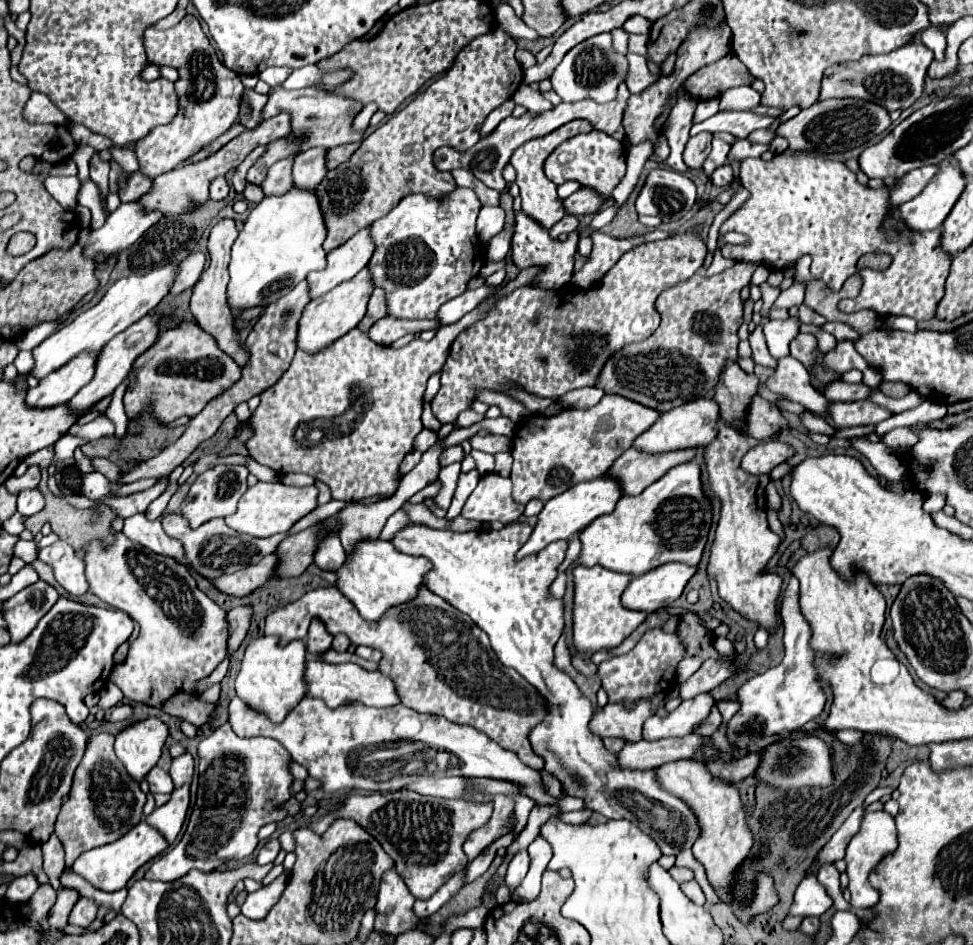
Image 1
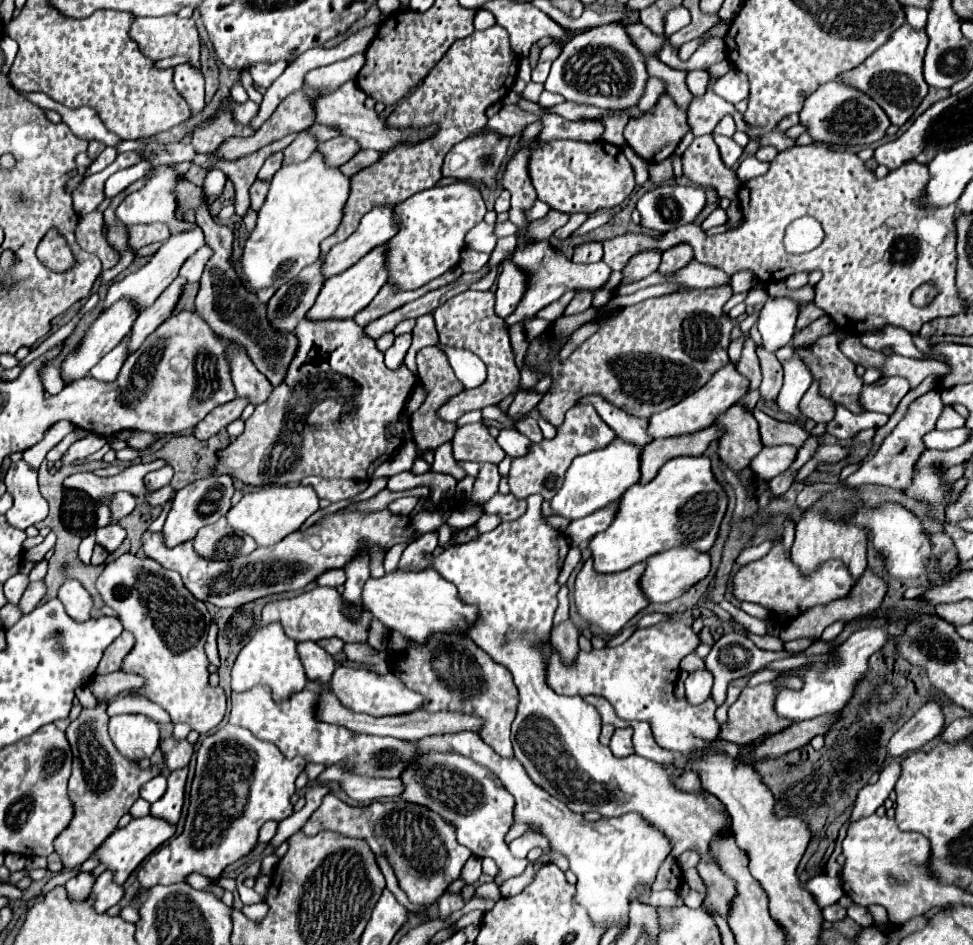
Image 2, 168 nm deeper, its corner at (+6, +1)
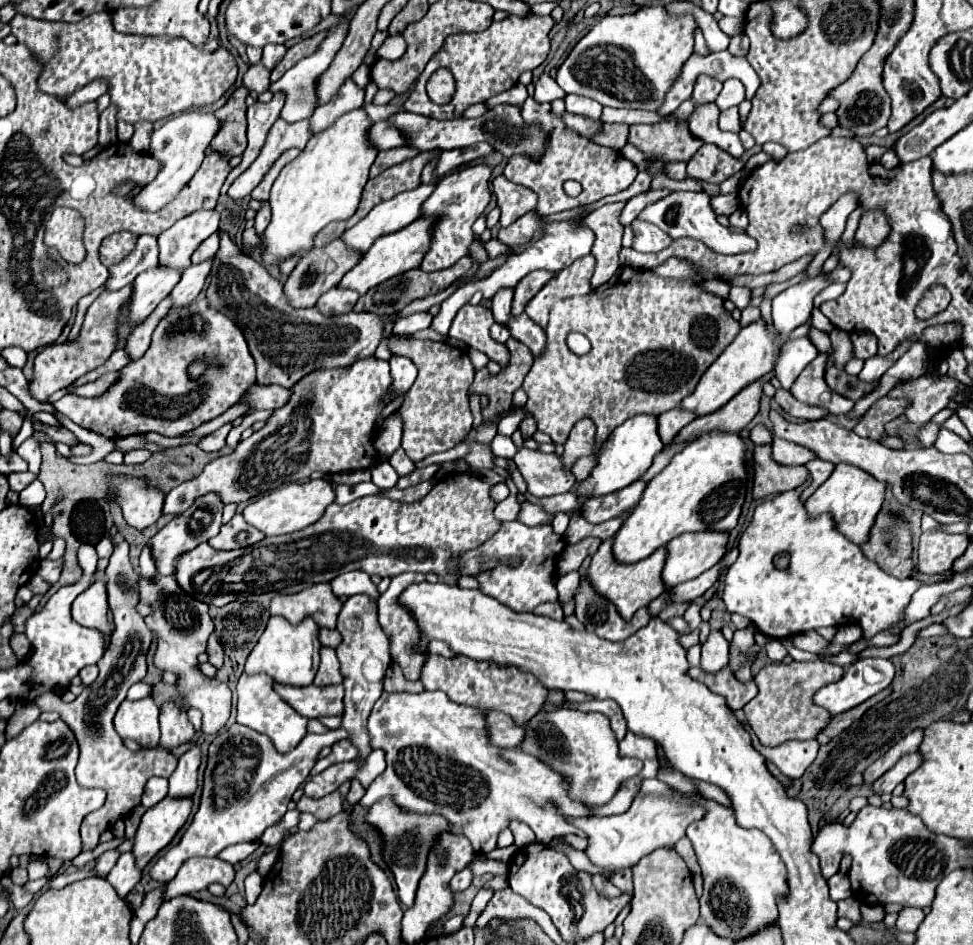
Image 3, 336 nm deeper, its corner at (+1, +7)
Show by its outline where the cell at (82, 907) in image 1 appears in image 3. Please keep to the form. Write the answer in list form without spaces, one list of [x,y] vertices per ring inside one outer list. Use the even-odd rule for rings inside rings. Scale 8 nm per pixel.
[[[131,852],[121,854],[117,864],[113,866],[113,870],[107,874],[105,878],[109,884],[113,884],[113,888],[117,890],[117,894],[121,894],[121,898],[125,898],[135,884],[141,880],[141,872],[135,868],[135,858]]]

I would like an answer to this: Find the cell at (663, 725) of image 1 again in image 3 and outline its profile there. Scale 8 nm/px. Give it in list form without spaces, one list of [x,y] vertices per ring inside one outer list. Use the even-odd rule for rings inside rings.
[[[719,630],[711,632],[707,642],[701,648],[701,670],[707,674],[715,674],[729,662],[729,642],[721,636]]]

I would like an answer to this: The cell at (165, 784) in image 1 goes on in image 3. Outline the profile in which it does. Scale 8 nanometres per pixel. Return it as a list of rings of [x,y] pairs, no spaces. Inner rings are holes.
[[[149,778],[149,782],[145,784],[141,804],[145,808],[151,808],[157,802],[161,802],[165,796],[167,796],[167,778]]]

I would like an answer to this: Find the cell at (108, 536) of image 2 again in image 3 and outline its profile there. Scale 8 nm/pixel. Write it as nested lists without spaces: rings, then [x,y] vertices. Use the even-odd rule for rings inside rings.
[[[107,532],[107,538],[113,542],[113,554],[109,558],[109,566],[105,570],[107,574],[107,592],[109,592],[109,608],[113,610],[115,616],[115,630],[111,636],[111,644],[105,650],[103,658],[97,662],[99,666],[99,676],[93,684],[83,688],[83,692],[71,703],[65,703],[61,698],[53,696],[51,692],[44,693],[35,700],[41,712],[59,712],[63,722],[73,730],[77,744],[79,744],[79,764],[75,768],[77,782],[79,786],[105,786],[107,800],[105,804],[87,814],[83,824],[81,824],[81,842],[83,842],[83,852],[93,850],[99,846],[101,834],[105,830],[111,830],[113,824],[127,816],[135,806],[141,802],[141,794],[145,788],[145,782],[155,776],[157,772],[165,772],[165,778],[169,778],[177,766],[177,758],[157,746],[151,750],[141,750],[141,752],[131,752],[125,748],[121,736],[113,728],[113,716],[119,708],[119,704],[125,700],[125,694],[129,686],[135,682],[143,680],[147,672],[147,662],[145,654],[151,646],[153,634],[145,626],[143,616],[135,612],[135,606],[139,602],[139,588],[137,588],[137,570],[133,570],[129,562],[129,546],[125,538],[113,538]]]

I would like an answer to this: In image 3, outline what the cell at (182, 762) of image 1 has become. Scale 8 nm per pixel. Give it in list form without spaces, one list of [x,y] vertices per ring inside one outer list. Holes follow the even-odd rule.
[[[167,702],[161,708],[161,746],[167,750],[173,750],[185,742],[191,742],[195,728],[187,720],[185,708],[181,708],[177,702]]]

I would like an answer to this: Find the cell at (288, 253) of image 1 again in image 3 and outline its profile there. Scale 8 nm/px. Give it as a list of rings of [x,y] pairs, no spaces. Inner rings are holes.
[[[357,108],[357,110],[341,116],[327,130],[315,134],[307,142],[307,146],[301,150],[301,154],[281,170],[281,174],[277,176],[277,180],[275,180],[275,184],[271,188],[271,196],[269,196],[273,218],[271,218],[271,224],[265,228],[263,236],[261,236],[263,264],[265,266],[281,264],[283,260],[295,256],[297,252],[311,250],[317,232],[321,232],[331,222],[349,220],[355,214],[355,210],[357,210],[357,206],[361,202],[361,194],[363,194],[363,186],[367,182],[369,168],[371,168],[371,164],[373,164],[373,160],[377,156],[377,150],[367,140],[369,126],[371,126],[371,122],[367,120],[365,112],[361,108]]]

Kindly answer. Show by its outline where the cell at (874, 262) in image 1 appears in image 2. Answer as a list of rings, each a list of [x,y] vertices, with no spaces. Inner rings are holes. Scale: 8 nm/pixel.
[[[812,302],[812,304],[802,306],[802,308],[800,308],[798,322],[796,322],[796,330],[806,328],[810,322],[814,322],[814,320],[816,320],[816,318],[820,318],[820,316],[824,316],[824,312],[820,312],[820,308],[816,308],[816,306],[814,306],[814,302]]]

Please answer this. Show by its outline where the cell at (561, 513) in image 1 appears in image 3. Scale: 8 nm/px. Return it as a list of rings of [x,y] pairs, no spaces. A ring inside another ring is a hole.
[[[637,414],[633,418],[629,418],[627,422],[623,422],[621,426],[617,426],[609,438],[601,444],[601,448],[597,450],[597,464],[591,470],[591,474],[577,482],[573,492],[581,498],[593,498],[593,496],[605,496],[611,492],[617,492],[625,486],[629,486],[631,482],[639,480],[647,468],[651,466],[655,454],[659,454],[663,450],[663,442],[657,436],[657,422],[655,416],[649,414]]]

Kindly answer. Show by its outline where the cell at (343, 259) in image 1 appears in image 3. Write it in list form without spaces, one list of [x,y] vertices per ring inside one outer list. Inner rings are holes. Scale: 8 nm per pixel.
[[[421,184],[415,190],[401,192],[395,198],[377,204],[359,224],[349,228],[341,240],[349,246],[349,250],[365,254],[377,238],[415,222],[421,214],[421,204],[433,192],[433,188],[435,184]]]

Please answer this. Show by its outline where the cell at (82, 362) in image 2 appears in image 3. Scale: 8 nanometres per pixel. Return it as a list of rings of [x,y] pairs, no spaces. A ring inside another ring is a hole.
[[[151,268],[143,274],[139,274],[133,282],[133,292],[131,300],[125,306],[125,322],[137,324],[143,318],[147,318],[153,308],[169,296],[173,286],[179,282],[181,270],[171,270],[171,268]]]

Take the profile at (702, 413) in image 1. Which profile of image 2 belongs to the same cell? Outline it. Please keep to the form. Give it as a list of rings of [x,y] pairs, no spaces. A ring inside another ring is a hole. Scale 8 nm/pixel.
[[[730,360],[726,366],[722,366],[710,380],[708,384],[704,384],[700,390],[696,390],[694,394],[686,396],[682,402],[678,402],[676,406],[658,412],[656,416],[650,418],[650,426],[648,426],[648,434],[652,438],[670,438],[670,436],[682,436],[682,434],[692,434],[698,432],[702,428],[708,428],[716,422],[716,418],[720,414],[724,414],[732,404],[740,402],[742,396],[748,392],[750,380],[746,376],[742,376],[736,370],[736,364]]]

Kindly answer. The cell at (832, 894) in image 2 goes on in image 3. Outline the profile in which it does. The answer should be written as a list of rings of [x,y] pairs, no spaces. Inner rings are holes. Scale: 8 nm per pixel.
[[[837,872],[837,874],[833,874],[827,882],[829,882],[829,888],[831,888],[831,898],[833,898],[835,902],[845,900],[845,898],[852,896],[853,891],[851,889],[850,880],[847,878],[847,874]]]

